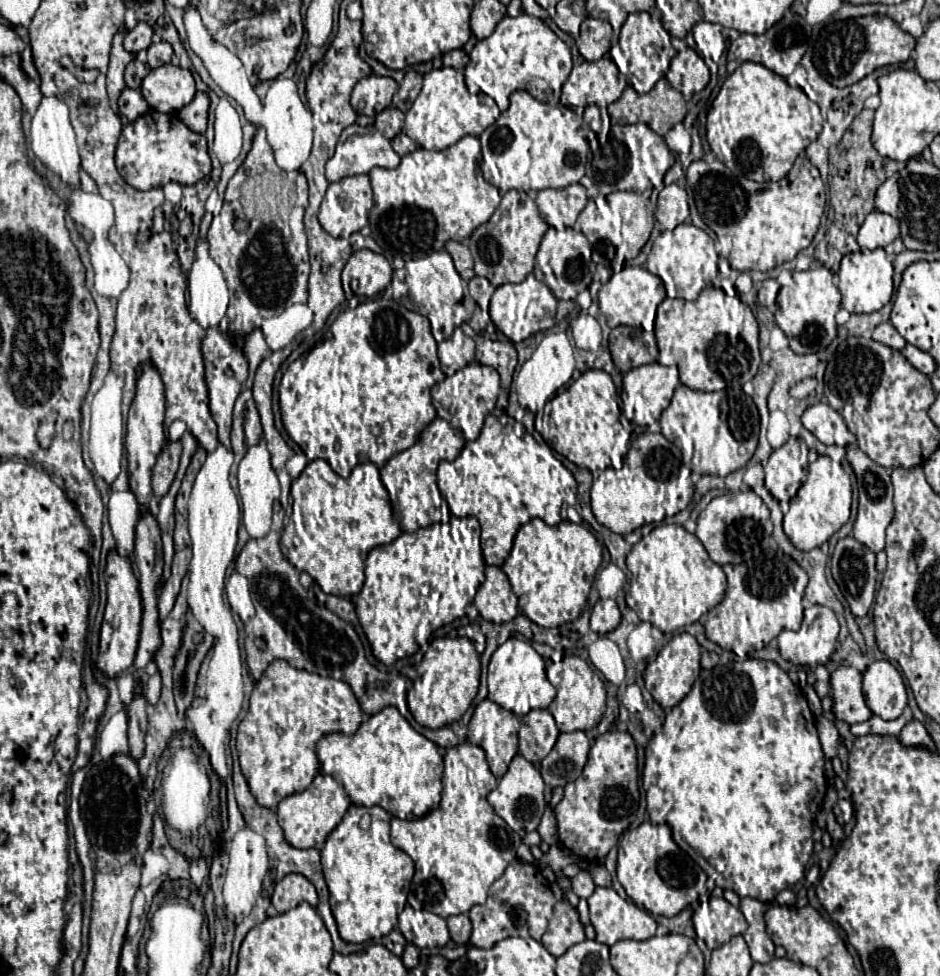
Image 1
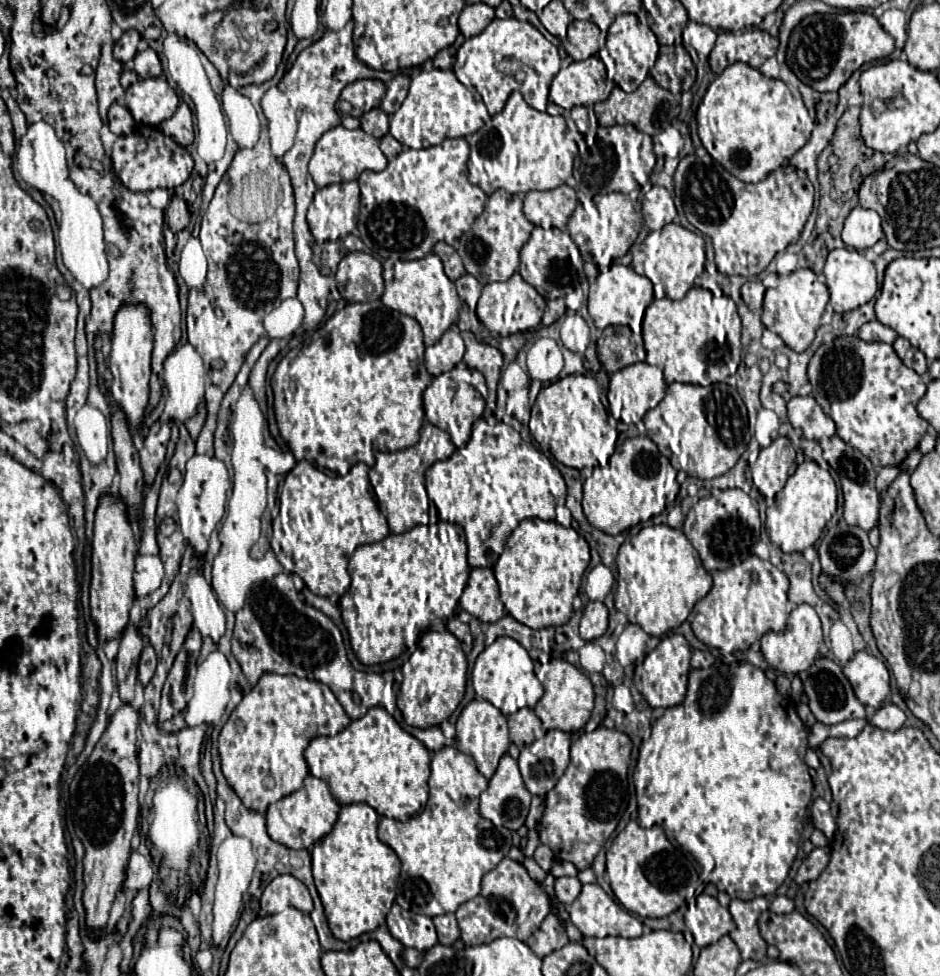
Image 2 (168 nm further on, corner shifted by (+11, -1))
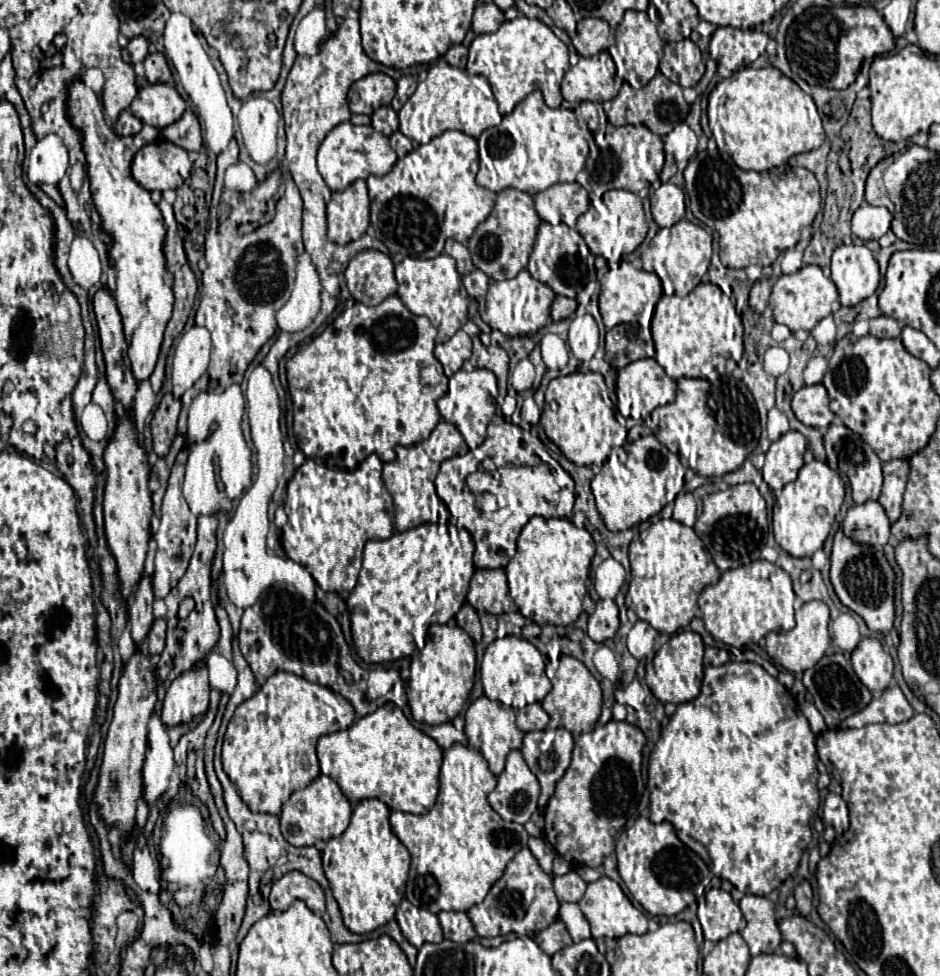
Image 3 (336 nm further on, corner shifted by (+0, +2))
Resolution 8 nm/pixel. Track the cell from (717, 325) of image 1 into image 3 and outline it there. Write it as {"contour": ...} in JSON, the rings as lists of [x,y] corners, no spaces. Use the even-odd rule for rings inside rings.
{"contour":[[[712,282],[698,284],[688,296],[662,296],[652,316],[652,338],[656,362],[672,380],[706,378],[732,374],[742,358],[742,320],[732,304],[724,302],[722,290]]]}

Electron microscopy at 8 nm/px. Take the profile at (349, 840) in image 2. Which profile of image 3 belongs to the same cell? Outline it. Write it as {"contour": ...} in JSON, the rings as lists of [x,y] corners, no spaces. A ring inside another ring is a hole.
{"contour":[[[362,800],[352,812],[346,832],[332,838],[322,850],[324,874],[340,906],[344,926],[356,934],[372,932],[392,920],[400,900],[404,898],[410,854],[394,836],[388,816],[390,808],[384,802]]]}

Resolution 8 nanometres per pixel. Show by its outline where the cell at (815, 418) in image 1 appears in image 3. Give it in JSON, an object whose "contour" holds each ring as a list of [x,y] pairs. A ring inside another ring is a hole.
{"contour":[[[824,384],[802,386],[792,398],[792,410],[802,424],[812,428],[826,428],[834,420],[828,402],[830,400]]]}

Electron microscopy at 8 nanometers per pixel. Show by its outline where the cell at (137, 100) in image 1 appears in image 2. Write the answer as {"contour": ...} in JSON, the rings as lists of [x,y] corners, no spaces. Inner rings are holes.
{"contour":[[[113,103],[109,109],[109,129],[115,135],[129,135],[129,131],[133,131],[135,127],[135,119],[129,113],[129,109],[121,103]]]}

